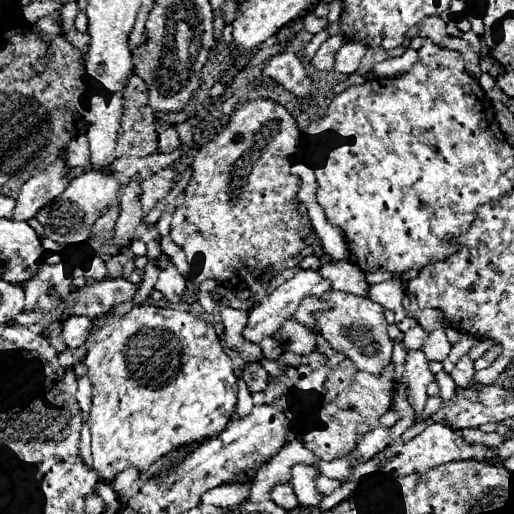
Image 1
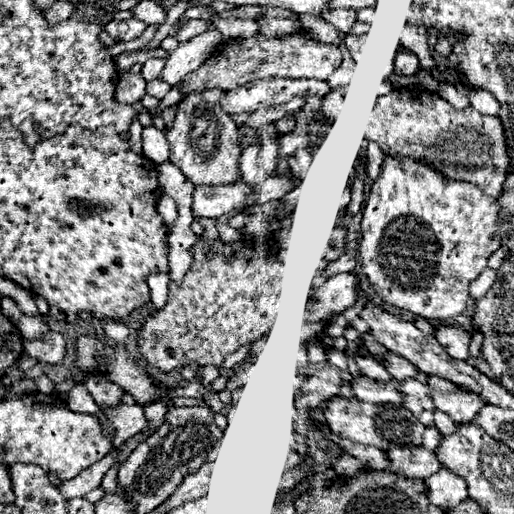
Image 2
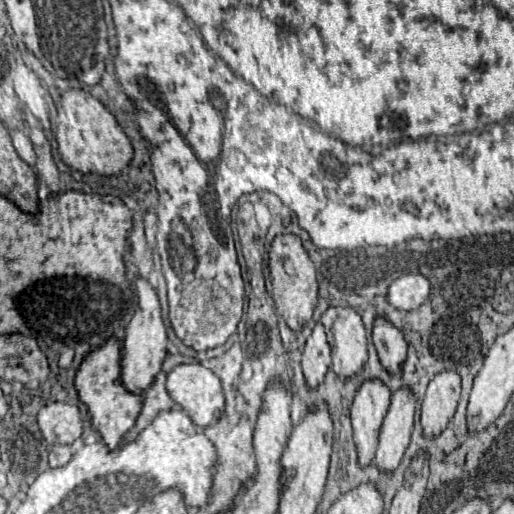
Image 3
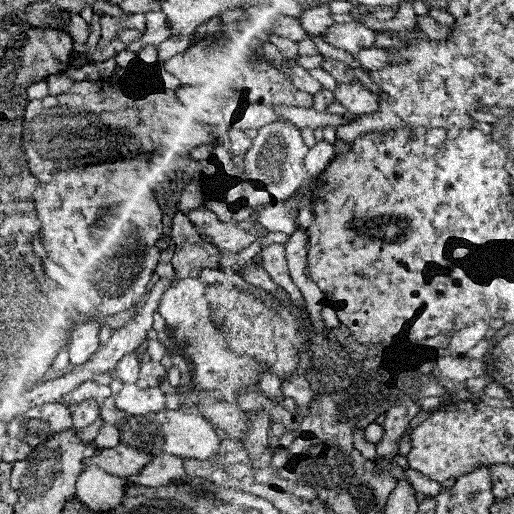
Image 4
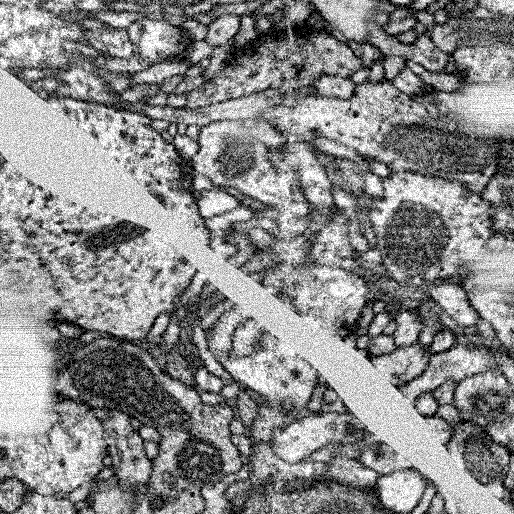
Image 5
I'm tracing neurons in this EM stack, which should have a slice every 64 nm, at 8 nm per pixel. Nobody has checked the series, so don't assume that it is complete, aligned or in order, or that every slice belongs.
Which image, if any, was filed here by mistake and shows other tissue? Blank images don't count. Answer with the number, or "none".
3

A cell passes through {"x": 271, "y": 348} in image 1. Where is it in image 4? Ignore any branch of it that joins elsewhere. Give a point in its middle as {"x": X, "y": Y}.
{"x": 191, "y": 195}

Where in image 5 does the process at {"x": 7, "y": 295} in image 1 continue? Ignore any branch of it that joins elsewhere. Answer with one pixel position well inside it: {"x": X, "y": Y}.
{"x": 485, "y": 398}

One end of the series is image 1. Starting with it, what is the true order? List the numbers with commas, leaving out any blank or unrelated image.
1, 2, 4, 5

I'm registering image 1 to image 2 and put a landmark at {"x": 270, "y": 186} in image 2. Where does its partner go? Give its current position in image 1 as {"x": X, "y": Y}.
{"x": 270, "y": 315}

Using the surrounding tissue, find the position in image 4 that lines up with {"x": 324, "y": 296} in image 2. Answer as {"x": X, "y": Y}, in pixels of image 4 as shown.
{"x": 184, "y": 306}

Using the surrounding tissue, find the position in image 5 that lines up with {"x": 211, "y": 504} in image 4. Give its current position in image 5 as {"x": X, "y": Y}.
{"x": 294, "y": 499}

